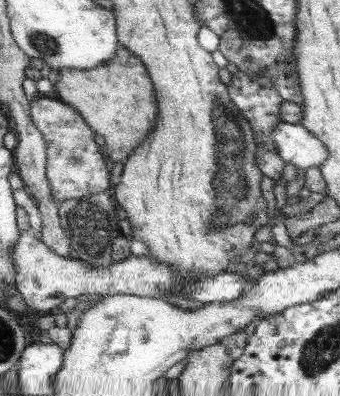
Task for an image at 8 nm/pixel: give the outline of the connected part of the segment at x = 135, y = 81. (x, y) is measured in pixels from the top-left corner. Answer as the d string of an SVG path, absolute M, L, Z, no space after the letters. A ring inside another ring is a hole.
M125 47L108 64L92 70L62 70L55 84L57 98L74 106L92 129L105 140L104 152L111 163L128 161L128 153L145 141L153 129L159 111L155 88L147 69Z

